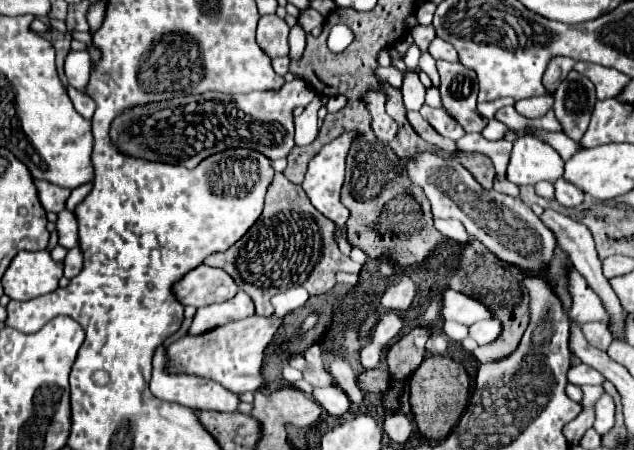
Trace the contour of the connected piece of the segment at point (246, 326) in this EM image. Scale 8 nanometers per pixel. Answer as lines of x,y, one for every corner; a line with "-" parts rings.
249,316
215,330
209,330
201,336
185,336
171,346
167,346
167,372
171,374
187,374
205,380
213,380
227,390
241,394
241,392
255,392
261,384
261,364
263,352
271,342
273,334
277,332
281,320
271,320
263,316

